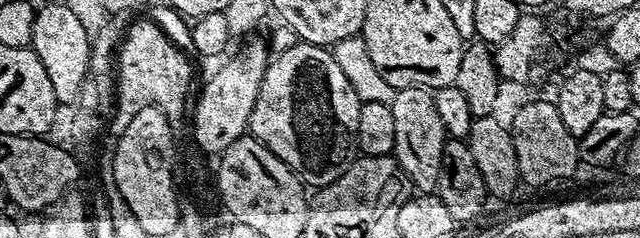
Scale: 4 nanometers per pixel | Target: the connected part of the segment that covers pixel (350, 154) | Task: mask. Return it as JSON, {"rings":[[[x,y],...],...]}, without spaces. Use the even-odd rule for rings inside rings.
{"rings":[[[301,40],[295,43],[274,59],[270,79],[254,113],[252,130],[265,138],[280,157],[288,160],[288,164],[292,164],[311,187],[331,186],[364,152],[360,144],[360,104],[363,98],[356,88],[352,88],[352,80],[348,80],[344,68],[340,68],[333,49]]]}

